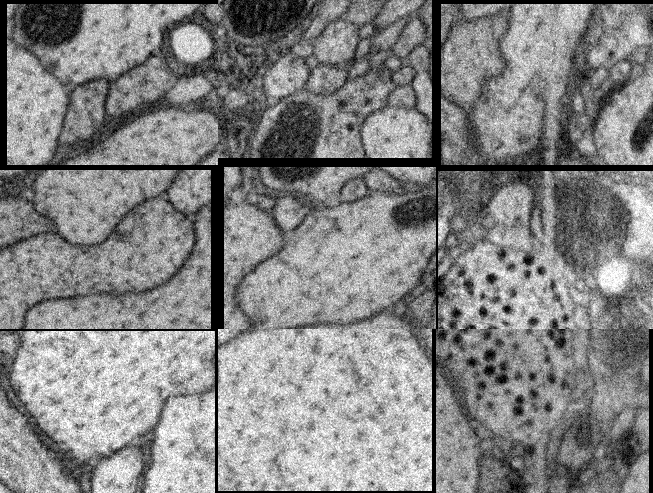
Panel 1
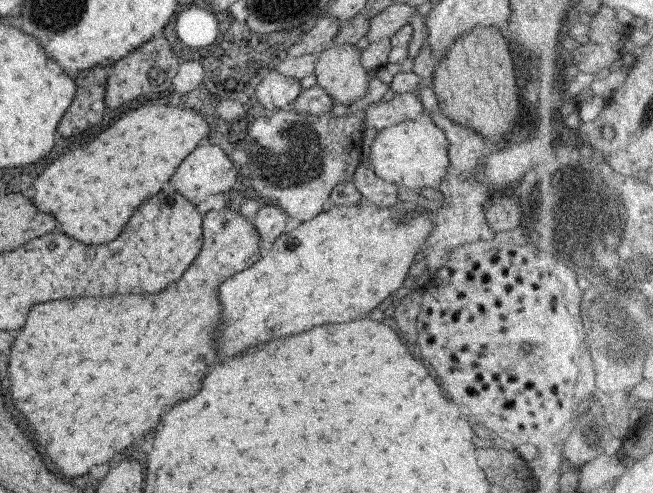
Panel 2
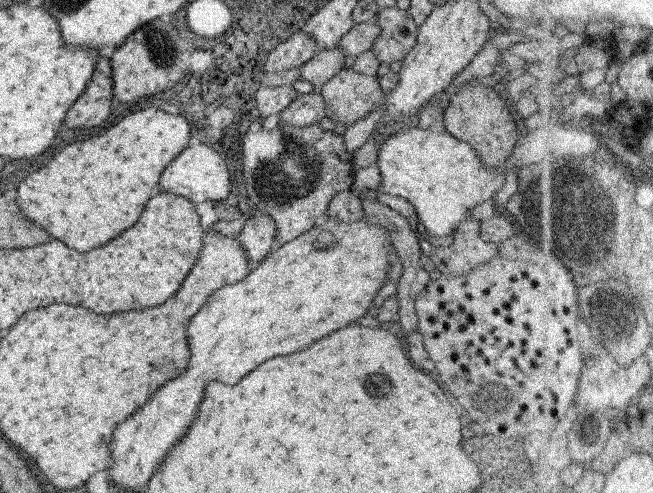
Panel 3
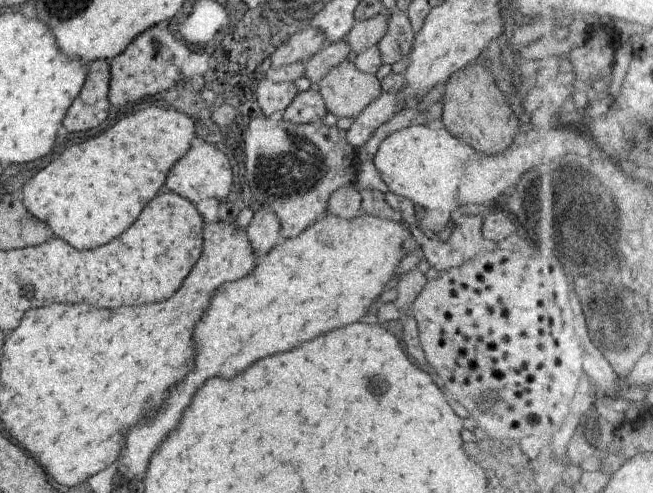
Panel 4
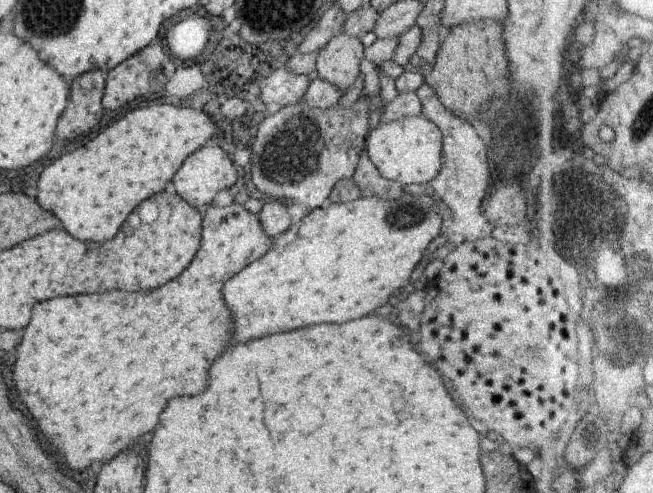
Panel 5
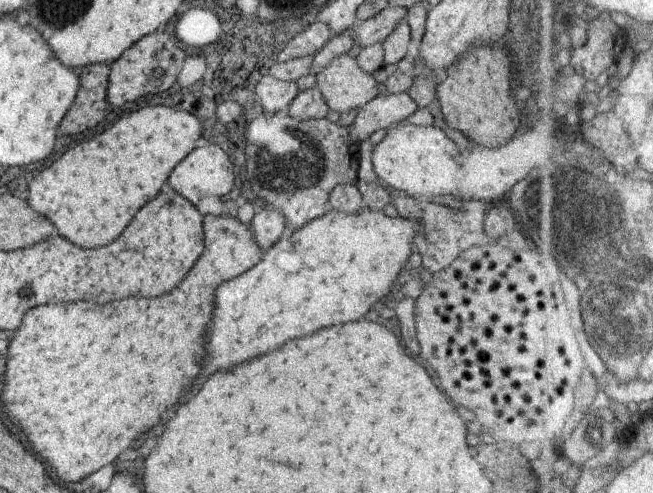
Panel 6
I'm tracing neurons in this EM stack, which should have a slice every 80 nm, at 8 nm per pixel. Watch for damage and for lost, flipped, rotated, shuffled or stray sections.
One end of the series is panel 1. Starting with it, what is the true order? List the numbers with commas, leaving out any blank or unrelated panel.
1, 5, 2, 6, 4, 3

